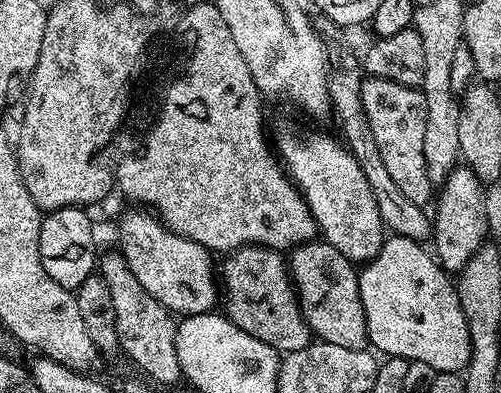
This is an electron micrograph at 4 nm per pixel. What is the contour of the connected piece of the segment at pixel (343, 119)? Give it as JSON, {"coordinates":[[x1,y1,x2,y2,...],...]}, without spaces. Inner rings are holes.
{"coordinates":[[347,52,344,56,334,57,333,67,329,72,327,89,331,99,330,115,335,116,335,124,339,127,338,135,344,144,357,158,357,166,361,166,361,174,365,174,365,182,369,182,369,190,373,190,373,202,377,202,377,210,383,219,383,227,388,233,396,236,404,236,410,240,426,241,433,232,433,220,425,213,424,205,417,202,409,202,401,189,393,182,389,175,389,169,381,158,381,150,377,150,377,142,373,142,373,132,369,130,367,115,363,110,361,102,360,86,365,79,365,73,361,67,361,60,358,55]]}

